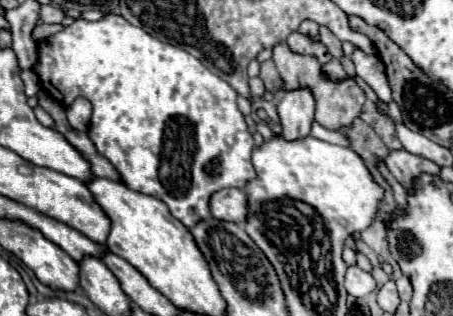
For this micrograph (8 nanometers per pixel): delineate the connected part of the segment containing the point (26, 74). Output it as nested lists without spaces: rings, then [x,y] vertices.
[[[21,69],[21,79],[24,83],[24,92],[27,98],[35,96],[41,90],[38,76],[30,69]]]

